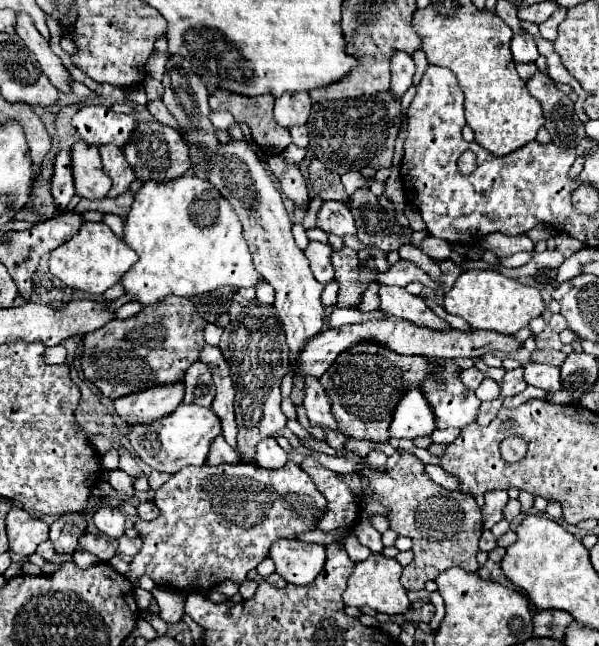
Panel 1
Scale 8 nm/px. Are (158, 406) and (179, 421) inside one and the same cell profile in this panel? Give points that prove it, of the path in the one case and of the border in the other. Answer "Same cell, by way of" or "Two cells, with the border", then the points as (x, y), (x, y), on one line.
Two cells, with the border (127, 428), (131, 428), (133, 425), (150, 425), (155, 421), (161, 421), (161, 419), (174, 413), (175, 409), (183, 402)

